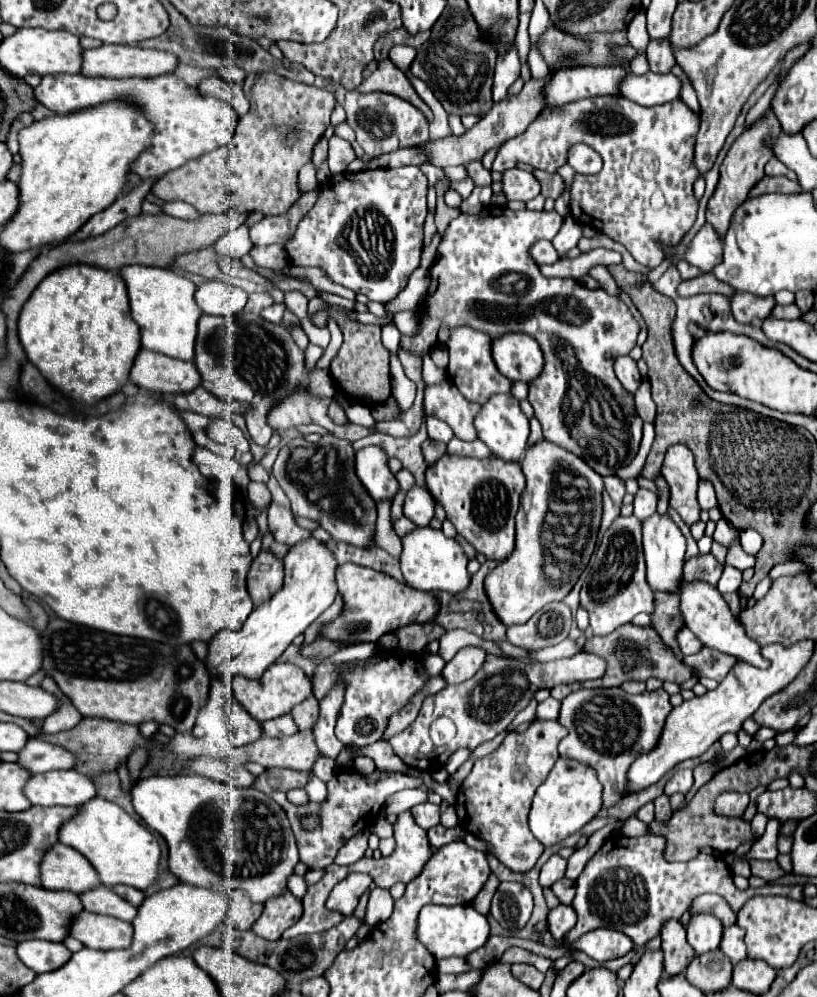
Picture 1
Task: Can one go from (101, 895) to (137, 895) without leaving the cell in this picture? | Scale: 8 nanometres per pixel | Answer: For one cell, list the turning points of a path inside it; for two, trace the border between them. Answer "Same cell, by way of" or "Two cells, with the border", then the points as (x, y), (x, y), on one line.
Two cells, with the border (112, 887), (112, 890), (119, 897), (137, 907)

